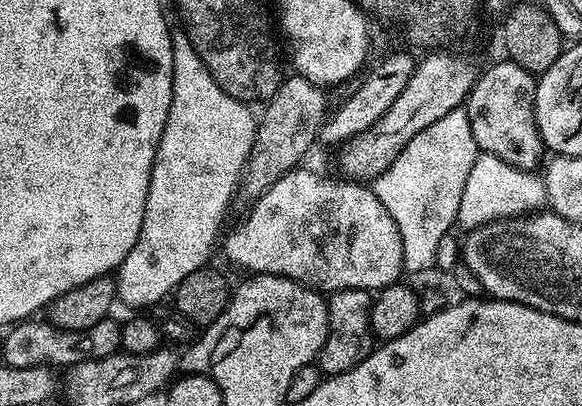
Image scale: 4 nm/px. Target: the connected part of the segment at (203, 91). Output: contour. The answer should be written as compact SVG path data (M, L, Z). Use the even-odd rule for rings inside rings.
M177 29L172 32L171 42L173 43L174 65L173 65L173 99L169 103L169 115L165 119L165 131L161 131L161 143L157 147L157 155L153 163L153 171L149 179L149 195L145 199L145 219L141 223L141 235L137 243L133 243L133 251L125 255L125 259L120 263L117 270L117 297L120 302L123 301L131 308L131 311L141 311L145 305L155 305L162 297L170 298L175 292L175 288L193 271L204 268L211 257L211 248L216 248L220 240L221 232L219 228L223 225L223 216L227 213L227 208L231 205L231 196L234 195L235 189L240 188L241 182L245 177L247 160L251 155L251 148L255 142L255 130L257 128L256 114L251 114L252 106L244 103L229 95L212 77L212 73L205 67L204 61L200 58L198 51L193 47L192 41L186 30Z

